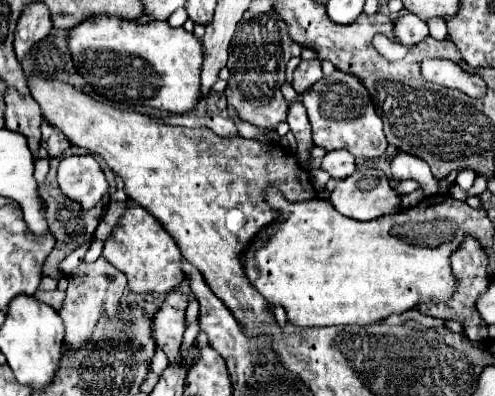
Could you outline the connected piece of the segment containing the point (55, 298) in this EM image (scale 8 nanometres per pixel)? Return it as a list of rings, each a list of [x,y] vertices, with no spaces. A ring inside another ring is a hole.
[[[37,290],[35,296],[37,296],[41,302],[45,302],[45,304],[53,306],[55,310],[59,310],[59,308],[63,306],[63,296],[65,296],[65,292],[63,292],[63,290],[55,290],[55,292],[41,292],[41,290]]]

